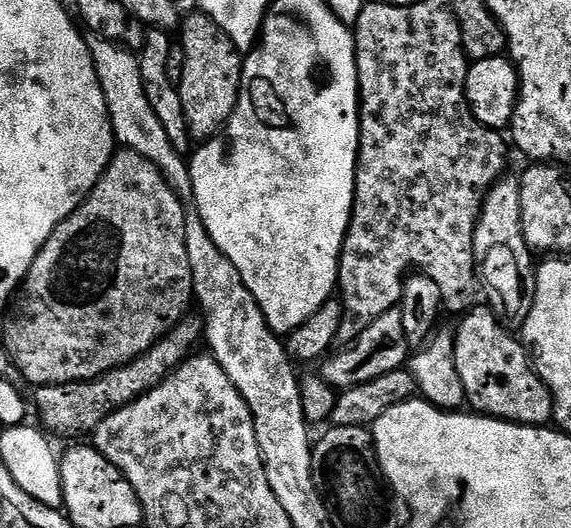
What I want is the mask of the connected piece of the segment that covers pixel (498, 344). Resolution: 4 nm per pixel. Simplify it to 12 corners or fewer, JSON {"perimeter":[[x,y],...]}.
{"perimeter":[[488,306],[455,327],[466,404],[546,426],[553,398]]}

